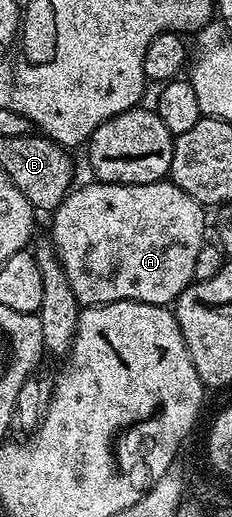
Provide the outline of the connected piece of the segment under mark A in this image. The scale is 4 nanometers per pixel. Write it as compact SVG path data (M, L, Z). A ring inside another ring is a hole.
M92 180L89 186L77 185L68 195L64 197L61 206L56 207L52 218L51 245L56 247L56 257L64 266L66 280L70 280L70 288L74 288L74 296L79 300L81 307L105 306L111 302L145 302L155 306L171 307L177 296L194 281L194 263L198 260L198 252L206 245L204 238L204 214L205 207L195 202L190 195L182 192L170 180L151 182L150 184L118 184L117 182L101 182Z

